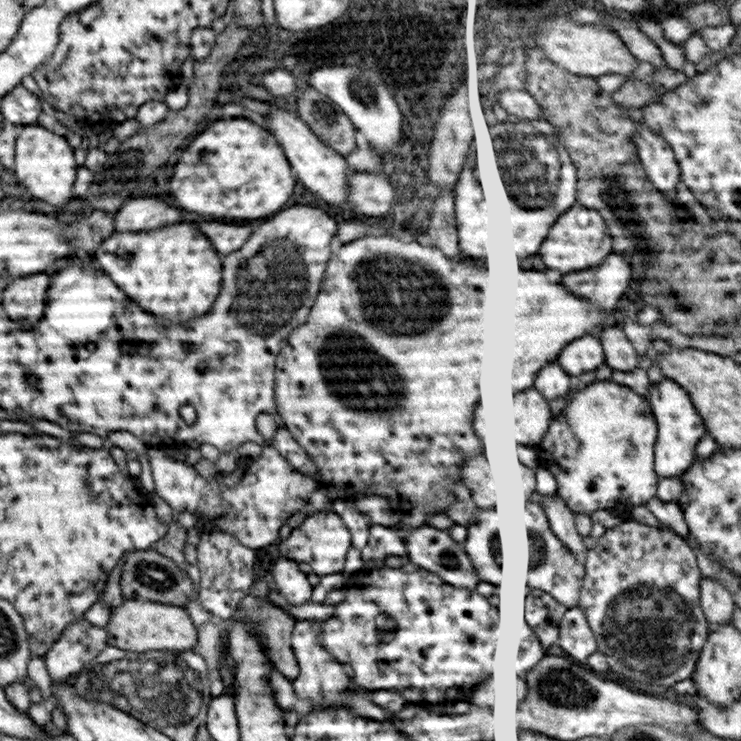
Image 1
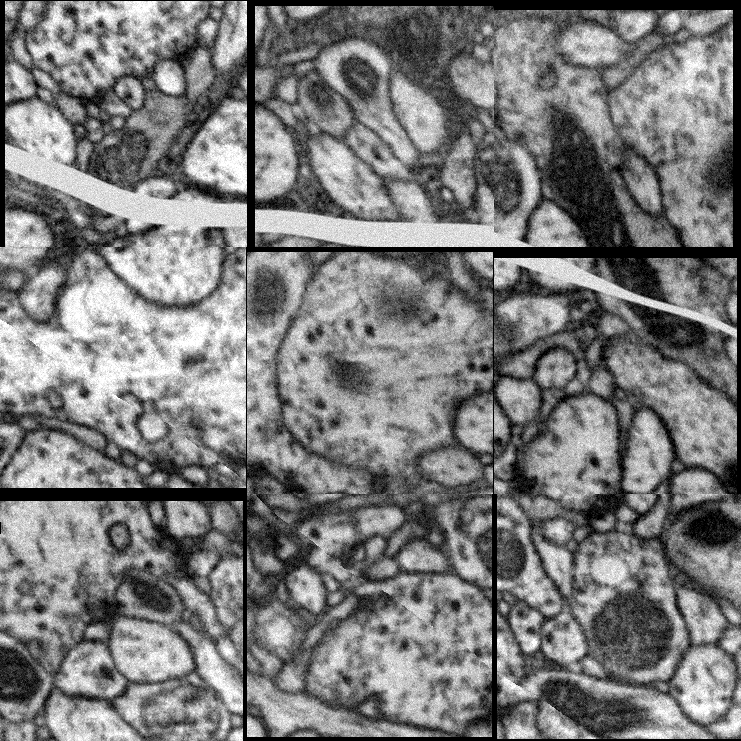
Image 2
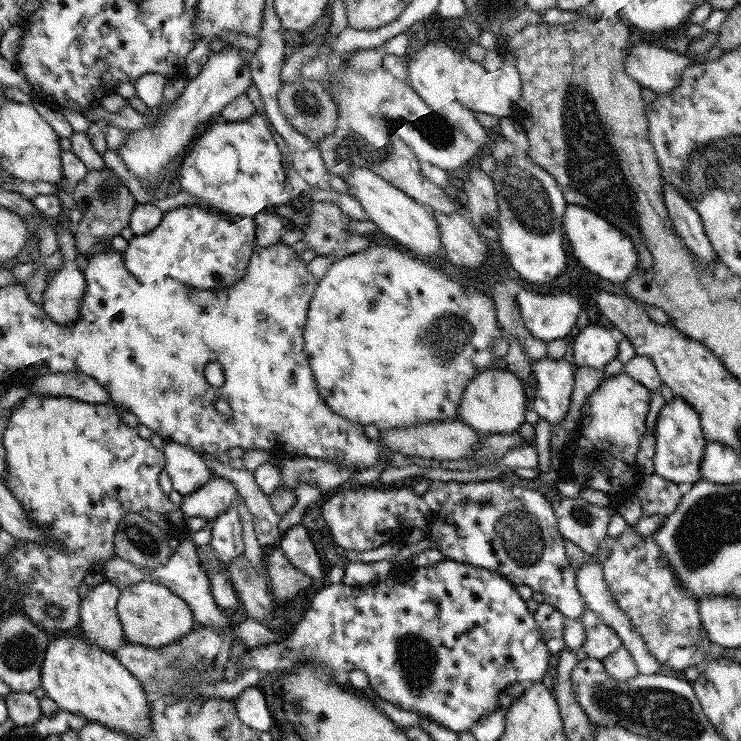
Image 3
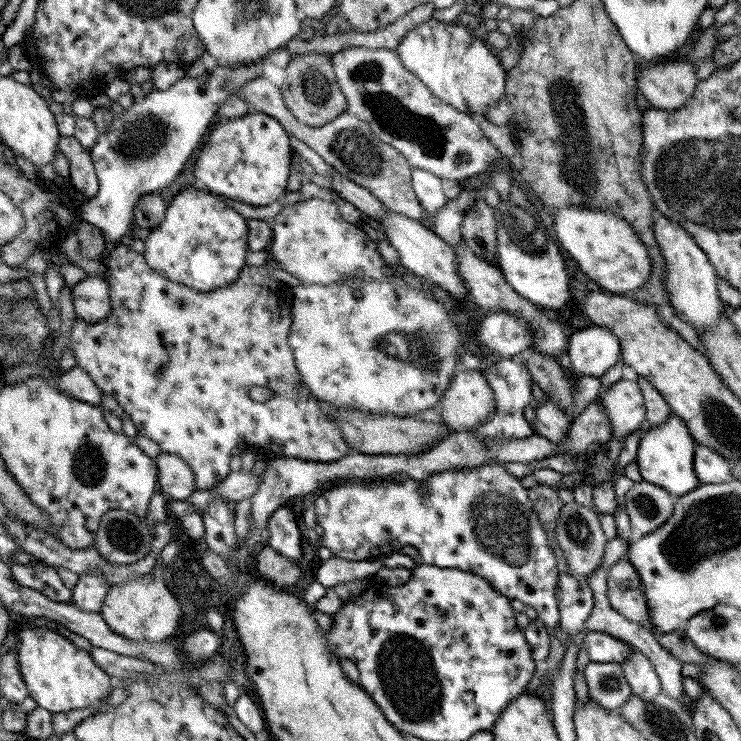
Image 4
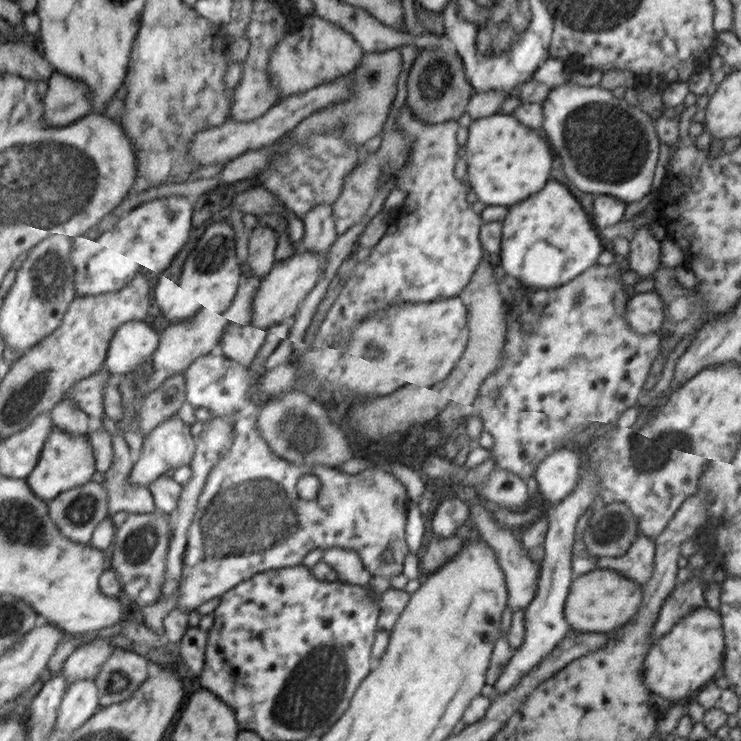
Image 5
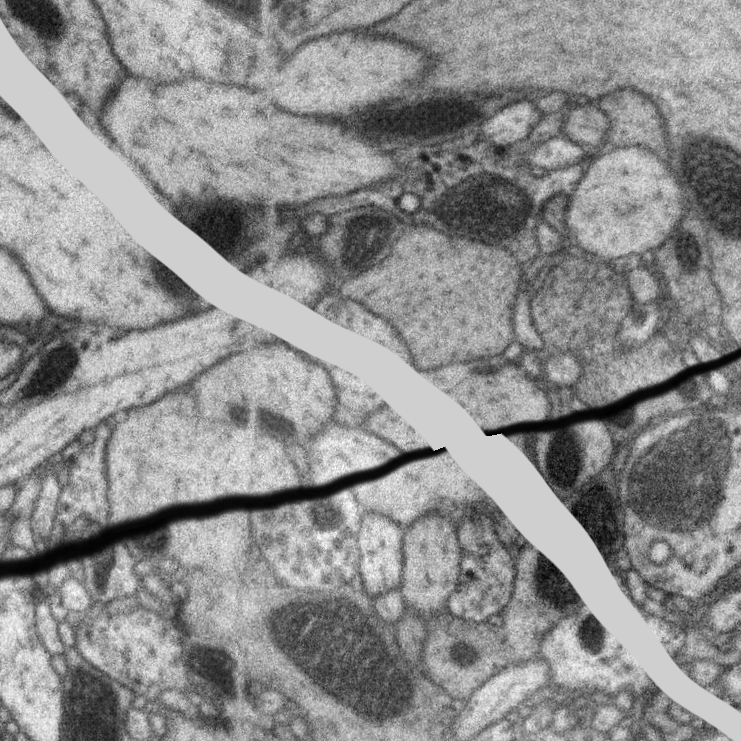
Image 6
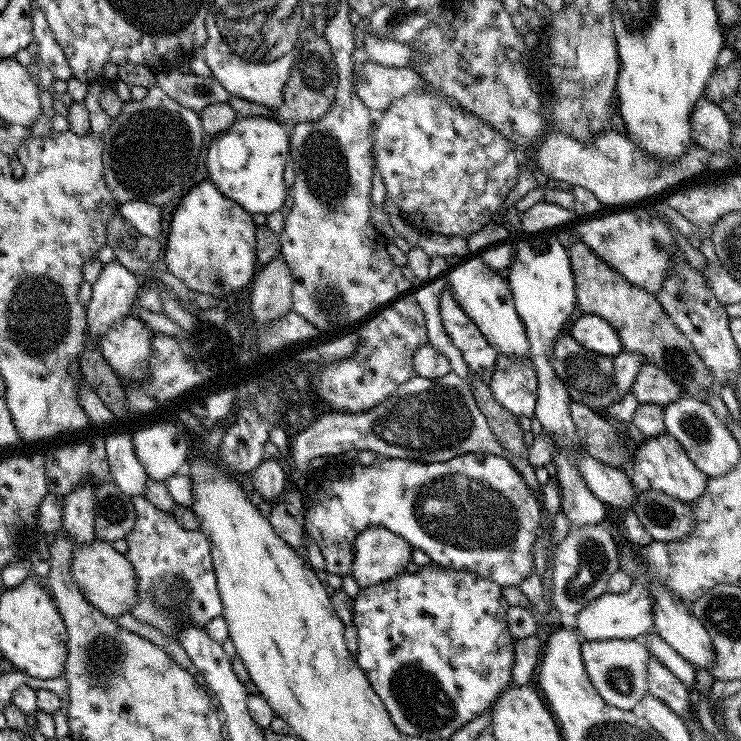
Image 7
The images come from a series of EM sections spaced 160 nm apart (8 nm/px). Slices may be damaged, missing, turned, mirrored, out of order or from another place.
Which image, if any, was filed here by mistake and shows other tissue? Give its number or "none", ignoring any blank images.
6

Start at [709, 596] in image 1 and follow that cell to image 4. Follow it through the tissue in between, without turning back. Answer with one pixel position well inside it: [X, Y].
[724, 633]

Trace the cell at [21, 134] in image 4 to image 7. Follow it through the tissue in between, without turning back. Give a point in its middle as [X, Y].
[10, 91]

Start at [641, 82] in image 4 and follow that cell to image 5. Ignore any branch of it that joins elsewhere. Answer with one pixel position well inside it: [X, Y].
[66, 100]

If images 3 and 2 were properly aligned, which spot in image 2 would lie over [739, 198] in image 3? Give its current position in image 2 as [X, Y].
[710, 196]

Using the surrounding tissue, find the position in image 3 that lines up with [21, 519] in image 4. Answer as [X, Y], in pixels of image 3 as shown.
[31, 513]

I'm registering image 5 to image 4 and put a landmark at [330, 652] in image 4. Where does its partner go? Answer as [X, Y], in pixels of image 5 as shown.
[400, 649]

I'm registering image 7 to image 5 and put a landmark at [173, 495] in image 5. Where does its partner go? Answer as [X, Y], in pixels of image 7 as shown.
[553, 488]

